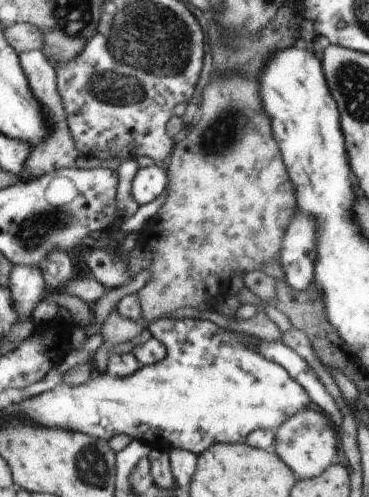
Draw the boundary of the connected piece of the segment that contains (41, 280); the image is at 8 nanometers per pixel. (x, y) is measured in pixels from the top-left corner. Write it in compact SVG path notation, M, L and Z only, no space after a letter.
M17 264L10 276L11 296L19 318L32 318L37 305L43 301L47 282L40 266Z

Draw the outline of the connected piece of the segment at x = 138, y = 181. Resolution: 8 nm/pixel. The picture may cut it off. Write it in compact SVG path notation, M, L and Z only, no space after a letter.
M161 166L140 168L132 184L133 198L141 206L149 204L165 192L169 181L168 171Z

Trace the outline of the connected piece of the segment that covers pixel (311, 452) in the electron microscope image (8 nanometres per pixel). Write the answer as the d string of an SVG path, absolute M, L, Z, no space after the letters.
M309 406L291 418L287 418L283 426L276 431L276 442L273 451L281 460L293 469L299 479L311 479L321 476L333 465L333 458L339 452L337 429L333 430L331 416L325 412L317 412Z

